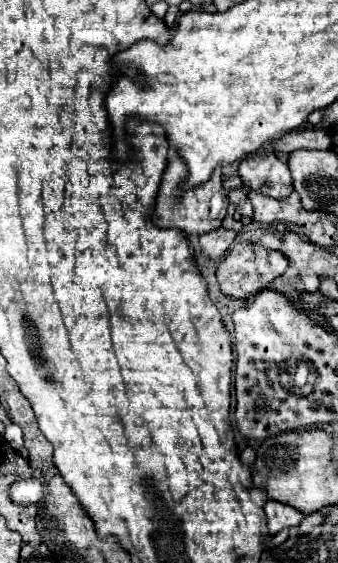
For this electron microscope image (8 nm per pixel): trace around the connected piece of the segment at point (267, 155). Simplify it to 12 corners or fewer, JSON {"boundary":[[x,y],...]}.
{"boundary":[[274,152],[244,158],[244,186],[272,198],[294,190],[288,164]]}

